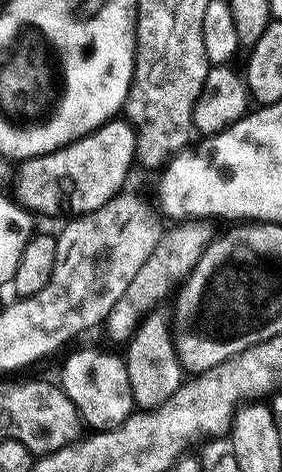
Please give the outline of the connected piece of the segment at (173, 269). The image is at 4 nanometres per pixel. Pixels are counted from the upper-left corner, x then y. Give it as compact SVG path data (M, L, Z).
M188 221L183 225L176 225L173 231L163 232L156 246L156 251L150 253L150 257L146 257L146 265L142 269L138 269L138 273L134 273L134 281L130 281L130 285L126 289L126 293L115 302L114 308L111 309L104 322L105 329L108 329L109 335L114 339L126 341L131 338L133 330L140 322L143 314L153 310L168 293L171 287L171 281L164 277L152 283L152 270L156 266L160 266L162 270L168 271L168 275L177 281L183 280L188 272L195 268L192 261L192 246L200 245L202 248L208 246L214 238L213 224L208 221Z

